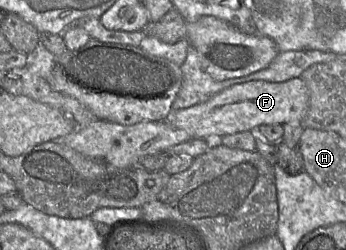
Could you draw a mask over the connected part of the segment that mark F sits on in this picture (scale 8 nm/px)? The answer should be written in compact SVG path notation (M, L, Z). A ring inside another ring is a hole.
M301 78L285 82L255 80L232 85L203 103L171 110L165 121L175 128L186 131L191 138L205 139L250 131L261 125L302 123L308 107L309 92Z

